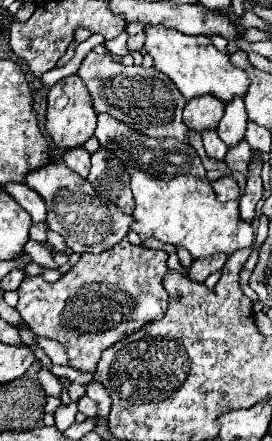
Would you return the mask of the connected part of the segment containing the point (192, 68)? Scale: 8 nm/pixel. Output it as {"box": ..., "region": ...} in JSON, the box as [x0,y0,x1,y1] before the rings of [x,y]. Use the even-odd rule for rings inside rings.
{"box":[145,25,247,103],"region":[[[149,25],[145,27],[145,49],[153,57],[153,67],[165,73],[185,99],[211,93],[227,103],[231,101],[231,97],[245,95],[247,91],[247,75],[241,69],[233,67],[227,53],[215,49],[209,37],[191,37],[165,25]]]}

